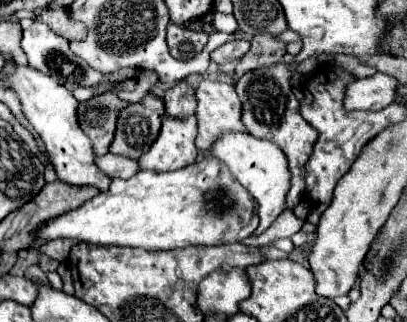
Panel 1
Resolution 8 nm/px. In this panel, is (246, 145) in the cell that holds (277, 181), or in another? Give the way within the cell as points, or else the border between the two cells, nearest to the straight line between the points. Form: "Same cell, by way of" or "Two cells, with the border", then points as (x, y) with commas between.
Same cell, by way of (277, 180)

